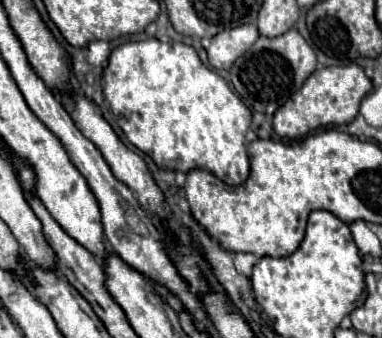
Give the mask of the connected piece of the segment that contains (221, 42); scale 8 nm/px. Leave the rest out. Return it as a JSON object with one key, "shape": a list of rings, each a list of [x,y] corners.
{"shape":[[[242,24],[238,28],[230,28],[212,38],[208,52],[208,60],[216,70],[230,70],[234,60],[242,56],[256,40],[258,28],[254,24]]]}

